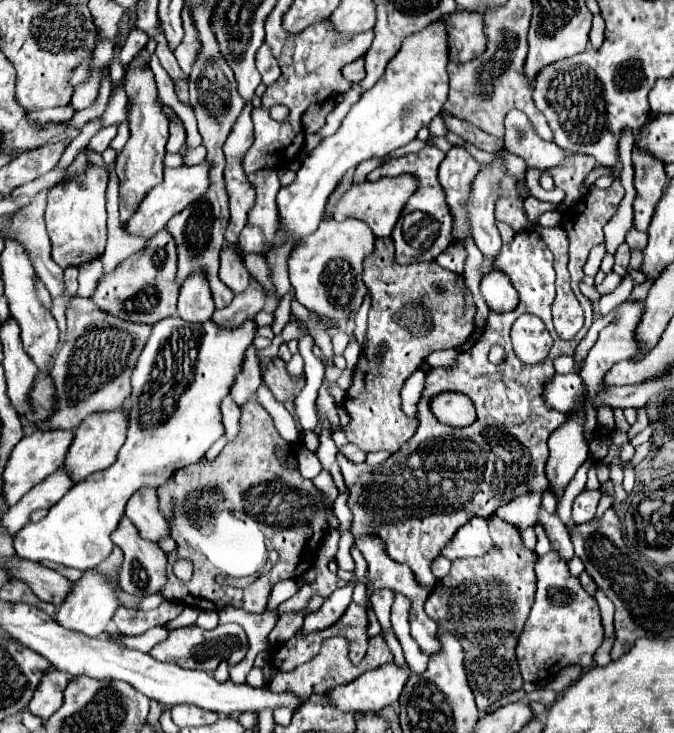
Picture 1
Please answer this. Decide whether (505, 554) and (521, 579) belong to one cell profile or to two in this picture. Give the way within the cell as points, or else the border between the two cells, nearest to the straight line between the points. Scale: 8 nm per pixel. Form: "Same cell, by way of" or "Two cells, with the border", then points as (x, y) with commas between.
Same cell, by way of (511, 568)

